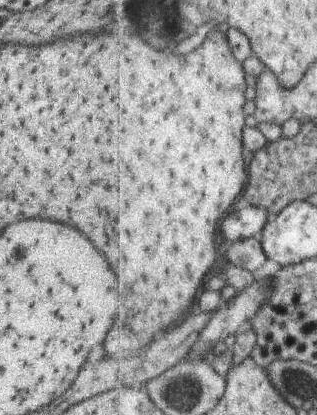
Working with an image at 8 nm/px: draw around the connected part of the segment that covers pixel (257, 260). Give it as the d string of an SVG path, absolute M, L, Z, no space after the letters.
M257 237L229 244L226 249L226 257L237 267L249 271L257 271L259 267L263 267L263 263L268 258L262 246L262 240L259 241Z

